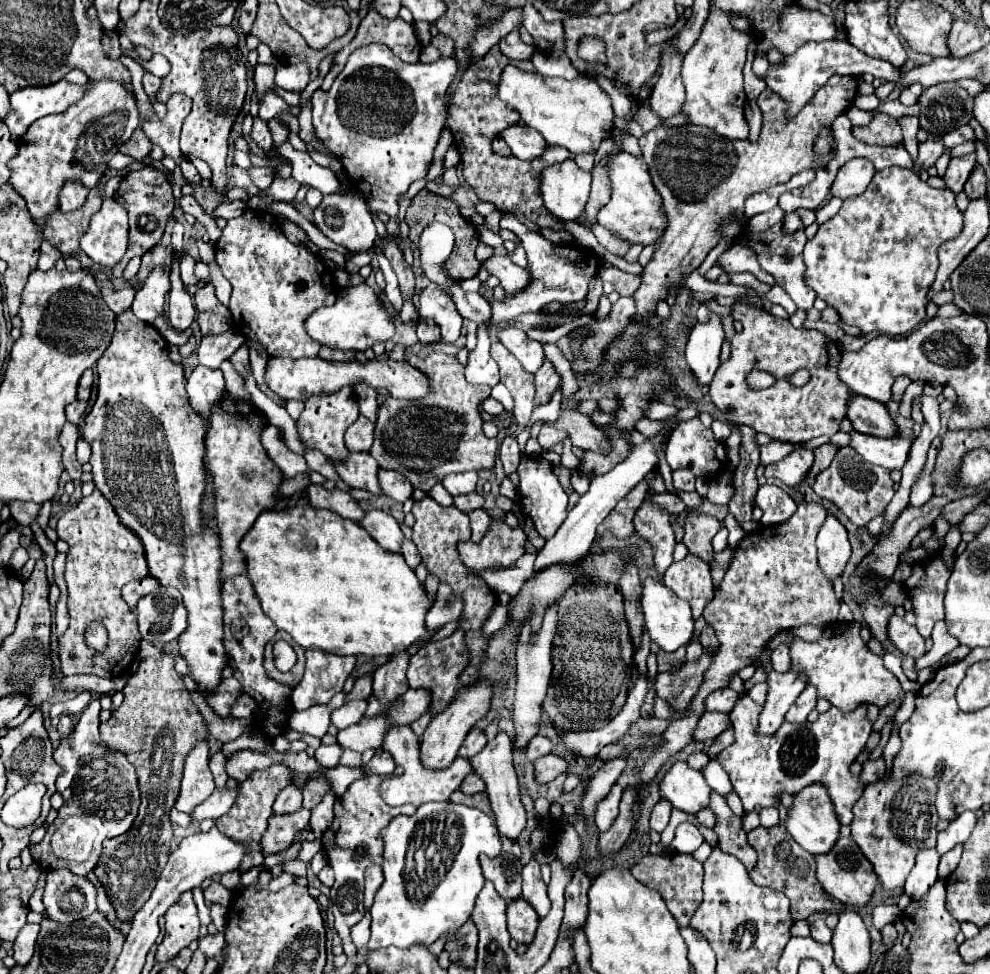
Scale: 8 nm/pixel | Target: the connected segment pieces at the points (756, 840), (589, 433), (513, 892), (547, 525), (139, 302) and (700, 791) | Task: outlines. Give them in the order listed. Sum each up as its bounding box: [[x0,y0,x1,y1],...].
[[749,824,833,920],[551,410,611,454],[481,854,521,904],[517,456,569,538],[131,266,171,324],[659,760,713,814]]

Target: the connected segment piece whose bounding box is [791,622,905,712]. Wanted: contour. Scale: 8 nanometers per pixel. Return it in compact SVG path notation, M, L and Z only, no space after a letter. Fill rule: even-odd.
M829 624L819 642L803 642L799 638L791 644L791 668L799 668L807 674L809 684L817 688L819 698L829 700L839 710L855 710L861 704L875 704L885 708L891 702L903 702L905 694L895 674L883 666L883 658L873 654L859 636L859 624Z

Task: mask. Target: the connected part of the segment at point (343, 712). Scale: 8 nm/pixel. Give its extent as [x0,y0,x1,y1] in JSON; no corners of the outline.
[331,700,367,730]

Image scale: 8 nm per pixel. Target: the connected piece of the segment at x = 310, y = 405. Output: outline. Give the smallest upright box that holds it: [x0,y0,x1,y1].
[297,388,359,462]

